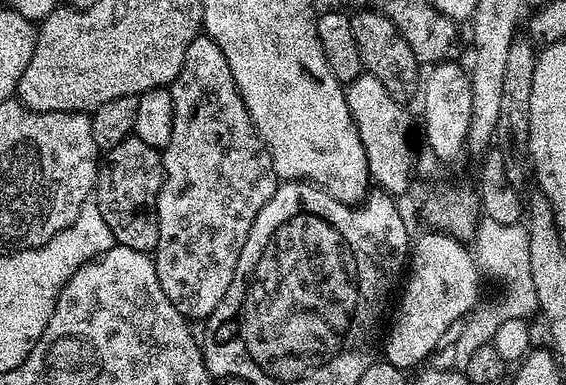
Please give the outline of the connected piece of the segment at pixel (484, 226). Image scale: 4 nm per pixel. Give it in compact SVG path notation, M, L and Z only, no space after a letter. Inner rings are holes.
M495 218L478 219L477 231L471 240L471 251L480 275L497 284L497 297L494 300L482 299L477 307L464 317L463 334L452 346L458 365L464 366L471 359L471 353L479 350L479 346L492 344L495 330L499 330L503 322L511 322L511 318L529 320L533 315L538 315L539 305L535 281L531 278L531 253L527 246L528 241L529 232L525 229L524 223L495 222Z

